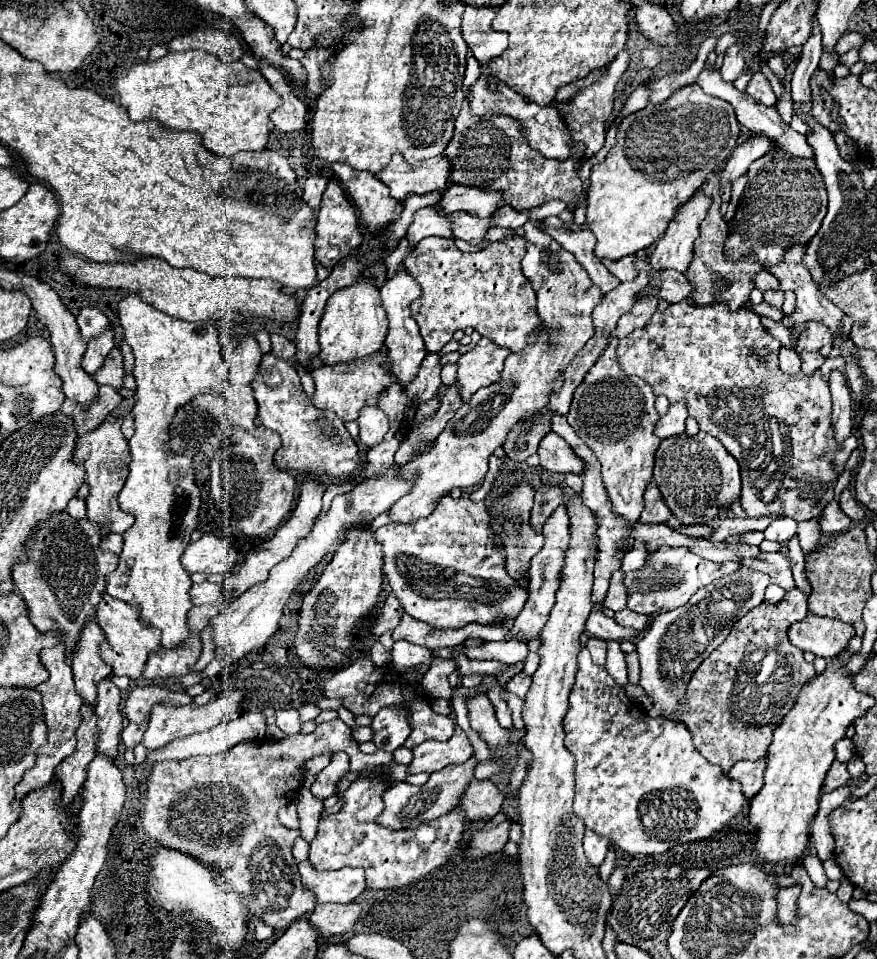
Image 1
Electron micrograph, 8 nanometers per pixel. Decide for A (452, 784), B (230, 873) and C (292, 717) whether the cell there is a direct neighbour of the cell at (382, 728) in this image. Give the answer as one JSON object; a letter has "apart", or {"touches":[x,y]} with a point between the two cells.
{"A":"apart","B":{"touches":[385,750]},"C":"apart"}

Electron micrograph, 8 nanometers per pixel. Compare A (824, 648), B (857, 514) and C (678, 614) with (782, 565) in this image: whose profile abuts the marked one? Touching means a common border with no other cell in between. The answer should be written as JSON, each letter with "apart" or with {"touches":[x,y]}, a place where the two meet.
{"A":"apart","B":"apart","C":{"touches":[751,569]}}

